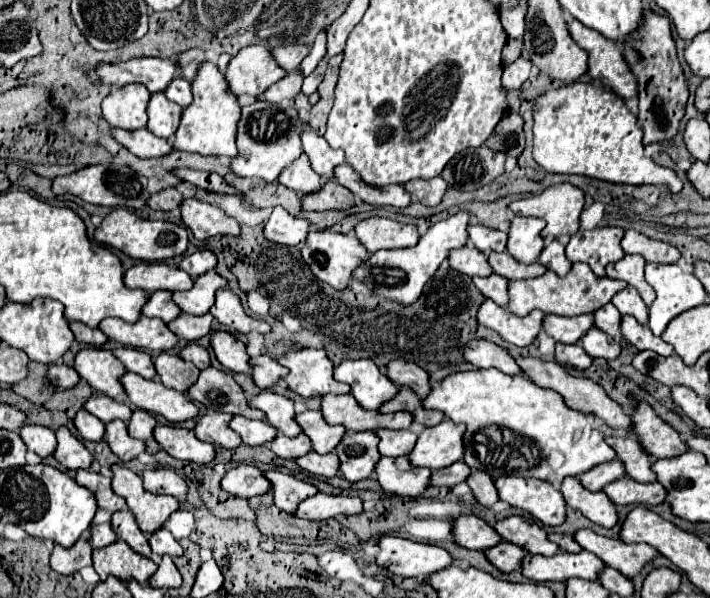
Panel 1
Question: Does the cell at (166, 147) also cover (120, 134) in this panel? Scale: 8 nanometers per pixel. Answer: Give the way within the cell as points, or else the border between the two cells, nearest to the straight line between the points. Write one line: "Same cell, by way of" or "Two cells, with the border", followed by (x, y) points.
Same cell, by way of (153, 150)

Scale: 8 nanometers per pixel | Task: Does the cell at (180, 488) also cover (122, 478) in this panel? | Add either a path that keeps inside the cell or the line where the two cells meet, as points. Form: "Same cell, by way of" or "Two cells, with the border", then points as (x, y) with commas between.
Two cells, with the border (141, 476), (144, 488), (147, 491), (149, 491), (149, 493), (175, 497), (175, 499), (178, 499), (181, 503)

